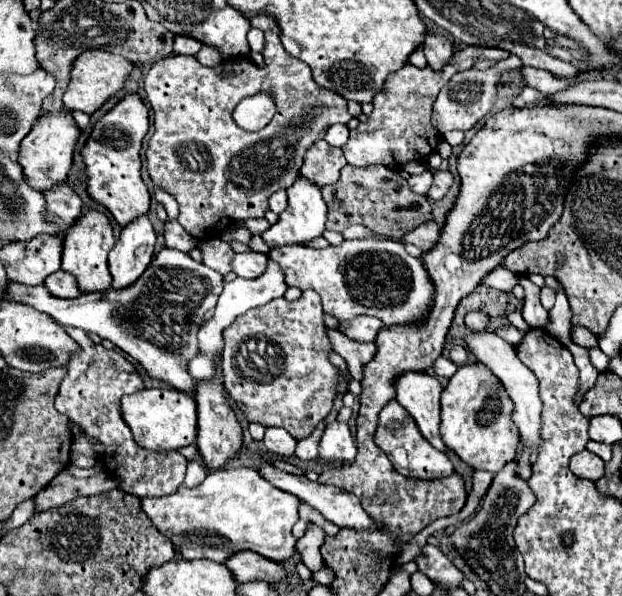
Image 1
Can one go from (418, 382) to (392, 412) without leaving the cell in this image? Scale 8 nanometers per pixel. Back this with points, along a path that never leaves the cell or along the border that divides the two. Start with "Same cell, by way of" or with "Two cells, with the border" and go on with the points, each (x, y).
Two cells, with the border (396, 398), (415, 418), (417, 427), (419, 427), (423, 437), (435, 449), (446, 452)

